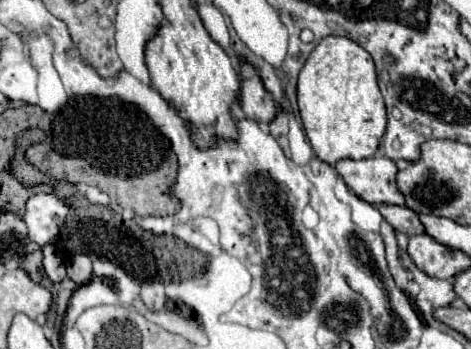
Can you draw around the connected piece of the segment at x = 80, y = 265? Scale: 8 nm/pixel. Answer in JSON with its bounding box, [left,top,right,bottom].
[67,254,93,286]

